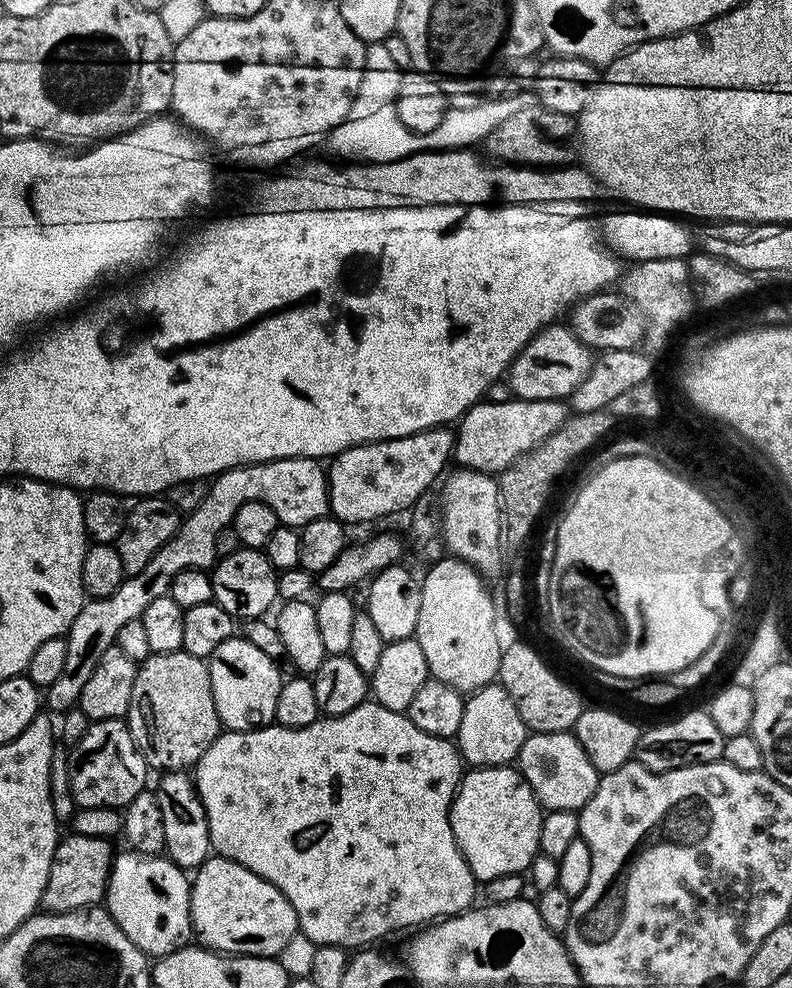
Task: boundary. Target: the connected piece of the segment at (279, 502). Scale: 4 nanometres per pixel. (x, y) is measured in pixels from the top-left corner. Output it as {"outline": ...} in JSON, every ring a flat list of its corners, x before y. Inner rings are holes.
{"outline":[[294,456,290,460,269,460,267,464,246,464,239,468,231,468,219,473,211,481,204,501,189,516,183,517,176,535,146,562,138,574,127,577,114,594,106,598,92,598,84,603,78,618,70,626,66,634,66,662,63,663,62,674,46,689,46,704,53,713,63,714,79,701,90,674,94,674,94,666,98,666,98,658,106,654,116,643,118,630,126,626,126,622,138,620,140,615,154,602,154,598,168,595,170,586,178,574,187,568,211,569,218,557,216,539,224,528,235,521,238,510,246,502,262,502,274,510,281,525,297,530,318,518,329,515,328,478,326,468,319,459,306,456]]}

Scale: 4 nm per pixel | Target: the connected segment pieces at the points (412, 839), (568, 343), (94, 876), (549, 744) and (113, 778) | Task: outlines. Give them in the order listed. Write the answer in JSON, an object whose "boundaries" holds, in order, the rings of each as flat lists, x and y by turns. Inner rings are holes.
{"boundaries":[[[375,702,359,704,354,710,350,710,350,714,325,716,310,726,301,728,269,726,255,728,249,732,221,731,220,737,212,743,210,750,206,750,206,754,202,754,202,758,194,766,196,793,206,810,212,852,217,856,225,856,227,860,238,862,252,873,278,886,286,894,290,906,294,906,299,931,306,938,313,940,316,945,329,944,349,950,367,949,375,945,372,944,375,940,380,940,391,932,400,932,403,928,416,930,449,916,459,916,473,907,472,899,475,898,476,892,478,896,478,881,470,870,450,826,452,799,460,788,461,775,462,761,451,739,443,740,426,734,418,730,418,726,414,726,414,722,410,722,405,713,386,710,386,706],[350,867,352,867,352,900,350,900]],[[556,322,546,327,529,342,512,360,506,373,506,381,512,387,511,395,517,400,559,400,563,401,572,395,572,392,586,378,594,361,593,349,587,348,584,343,572,333,571,327]],[[68,834,57,843,50,866,50,878,46,878,46,890,40,899,45,913,79,912,99,905,108,891,108,873,114,859,113,845,102,838]],[[572,732,529,734,518,757,518,771,536,795,541,809,553,812,579,813,593,803,598,787,596,768]],[[123,719,97,720,89,723,77,744,71,745,68,773,72,799,79,807,106,806,120,810,146,788,150,769]]]}

